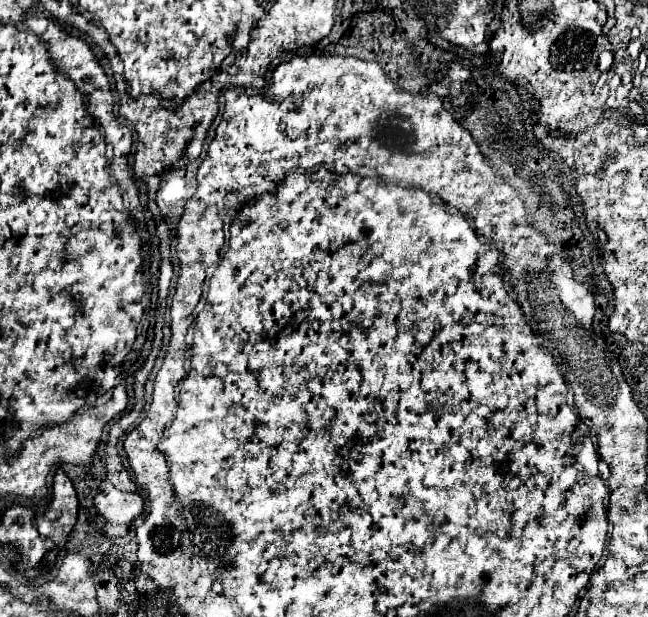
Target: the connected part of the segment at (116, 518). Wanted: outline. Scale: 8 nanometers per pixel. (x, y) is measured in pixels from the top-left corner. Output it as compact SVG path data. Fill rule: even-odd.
M110 483L98 491L94 505L110 523L132 523L144 511L144 501L138 493L118 491Z

